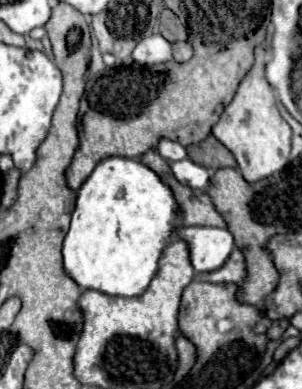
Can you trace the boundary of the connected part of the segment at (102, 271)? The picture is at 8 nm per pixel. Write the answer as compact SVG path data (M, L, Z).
M104 158L78 190L72 224L62 246L64 268L82 290L100 290L110 296L142 296L156 276L160 256L174 240L178 226L180 208L172 194L172 188L164 184L152 168L148 168L140 160Z

